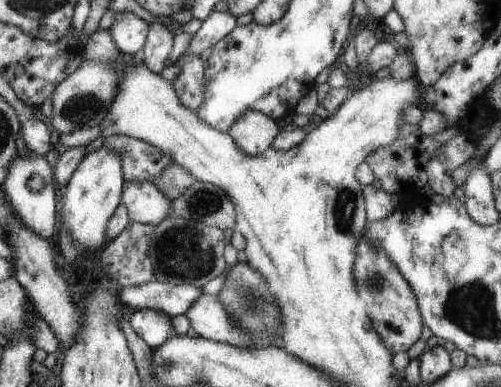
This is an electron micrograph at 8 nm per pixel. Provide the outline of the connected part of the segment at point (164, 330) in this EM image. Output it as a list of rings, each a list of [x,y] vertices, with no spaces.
[[[138,309],[129,312],[127,317],[138,338],[141,338],[151,349],[155,349],[175,334],[170,325],[170,317],[155,309]]]

